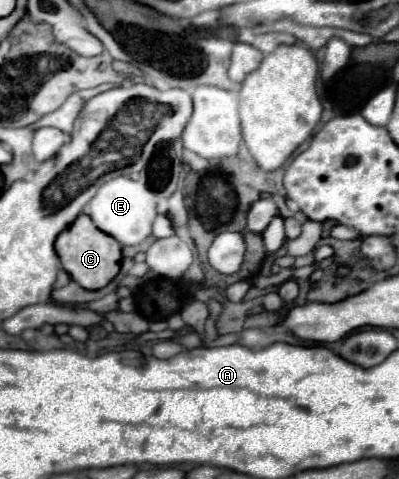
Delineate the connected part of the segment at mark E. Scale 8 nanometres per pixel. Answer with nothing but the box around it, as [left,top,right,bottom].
[89,176,157,246]

